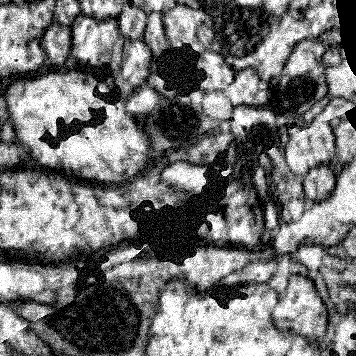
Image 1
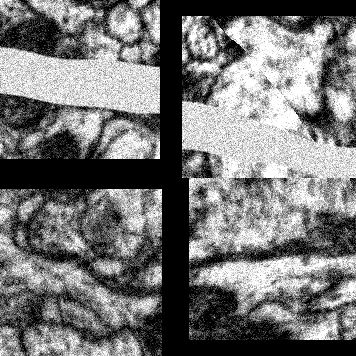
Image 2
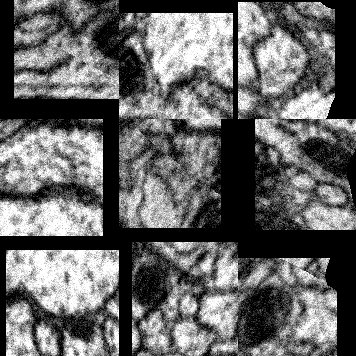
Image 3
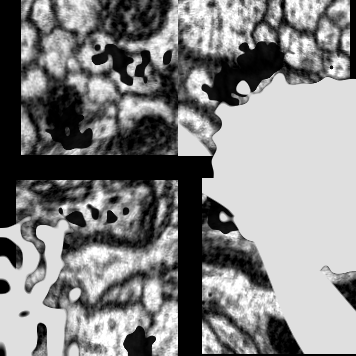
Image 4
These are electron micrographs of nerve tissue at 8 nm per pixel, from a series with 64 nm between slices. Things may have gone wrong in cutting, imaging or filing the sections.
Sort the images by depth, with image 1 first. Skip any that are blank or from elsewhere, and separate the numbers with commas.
1, 4, 3, 2

